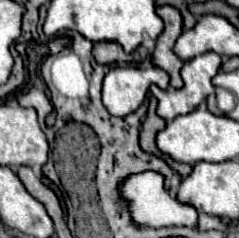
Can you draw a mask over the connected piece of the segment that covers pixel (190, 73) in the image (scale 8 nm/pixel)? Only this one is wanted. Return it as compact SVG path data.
M212 51L186 61L182 67L182 89L169 86L162 91L158 85L152 84L150 91L158 99L158 115L166 121L172 121L178 115L194 111L214 91L212 77L218 73L220 61L220 55Z

